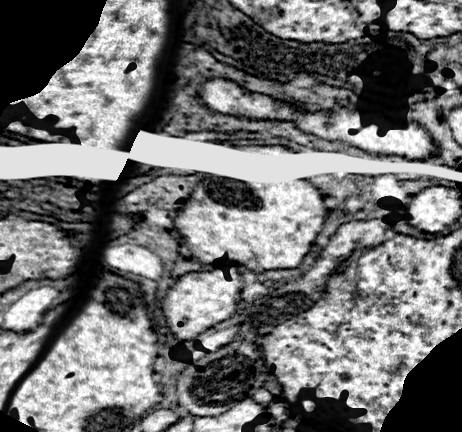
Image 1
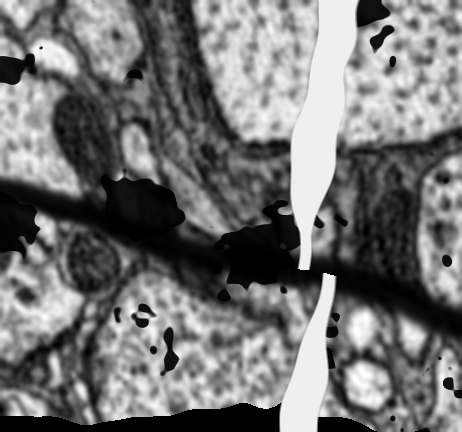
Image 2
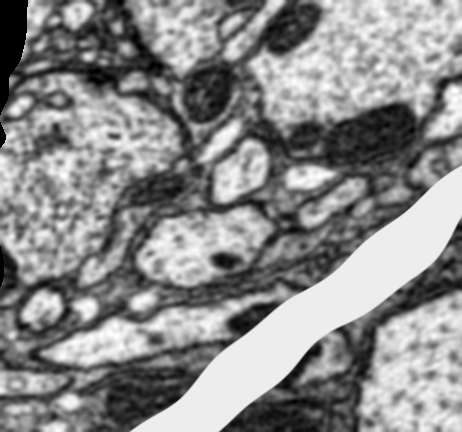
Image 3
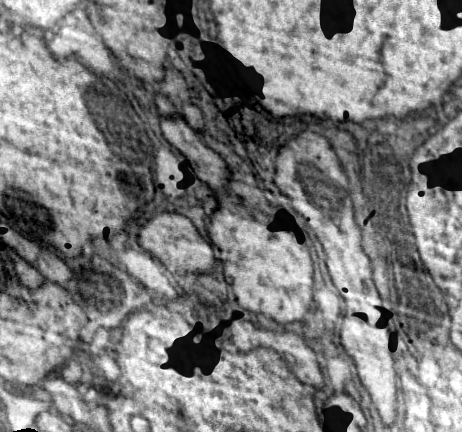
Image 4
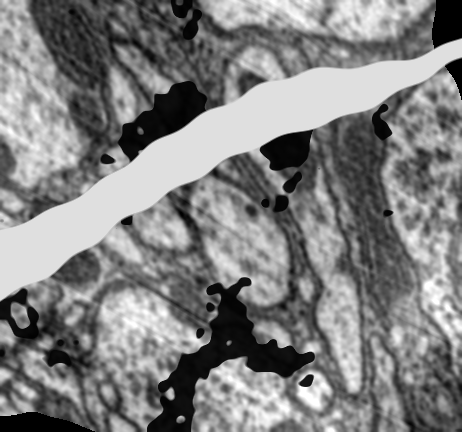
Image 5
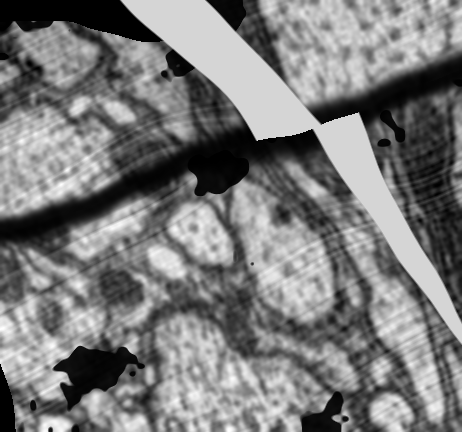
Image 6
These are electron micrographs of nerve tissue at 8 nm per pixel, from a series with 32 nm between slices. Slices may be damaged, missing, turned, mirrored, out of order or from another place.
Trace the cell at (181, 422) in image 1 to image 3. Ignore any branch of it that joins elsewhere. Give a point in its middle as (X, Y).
(230, 25)

